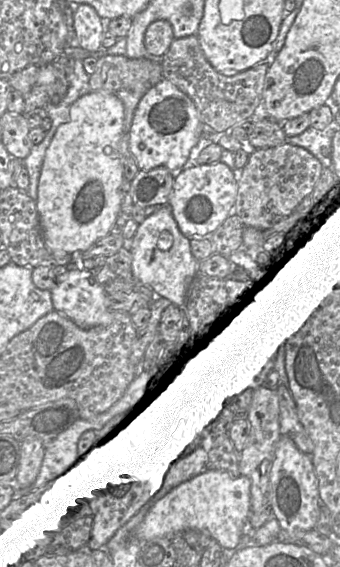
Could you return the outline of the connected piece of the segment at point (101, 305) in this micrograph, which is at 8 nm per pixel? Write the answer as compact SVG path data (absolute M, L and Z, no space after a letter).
M71 267L60 275L57 285L51 290L53 307L82 328L109 325L113 309L104 288L96 281L91 271Z

